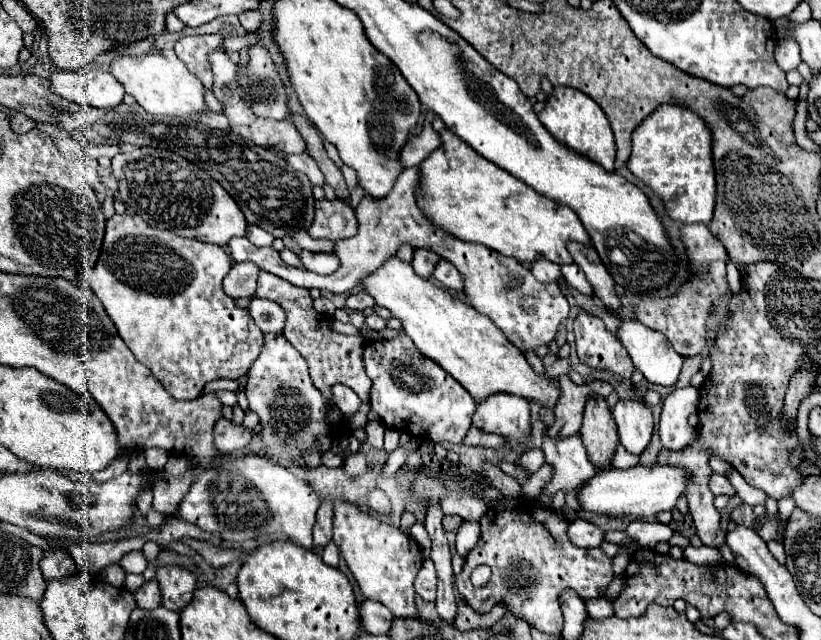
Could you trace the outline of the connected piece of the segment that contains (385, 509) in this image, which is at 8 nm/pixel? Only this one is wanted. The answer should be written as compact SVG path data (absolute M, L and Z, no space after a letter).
M375 488L375 490L371 490L371 492L367 494L367 504L365 504L365 508L367 508L367 510L375 510L375 512L379 512L379 514L389 514L391 504L389 504L389 498L387 498L379 488Z

